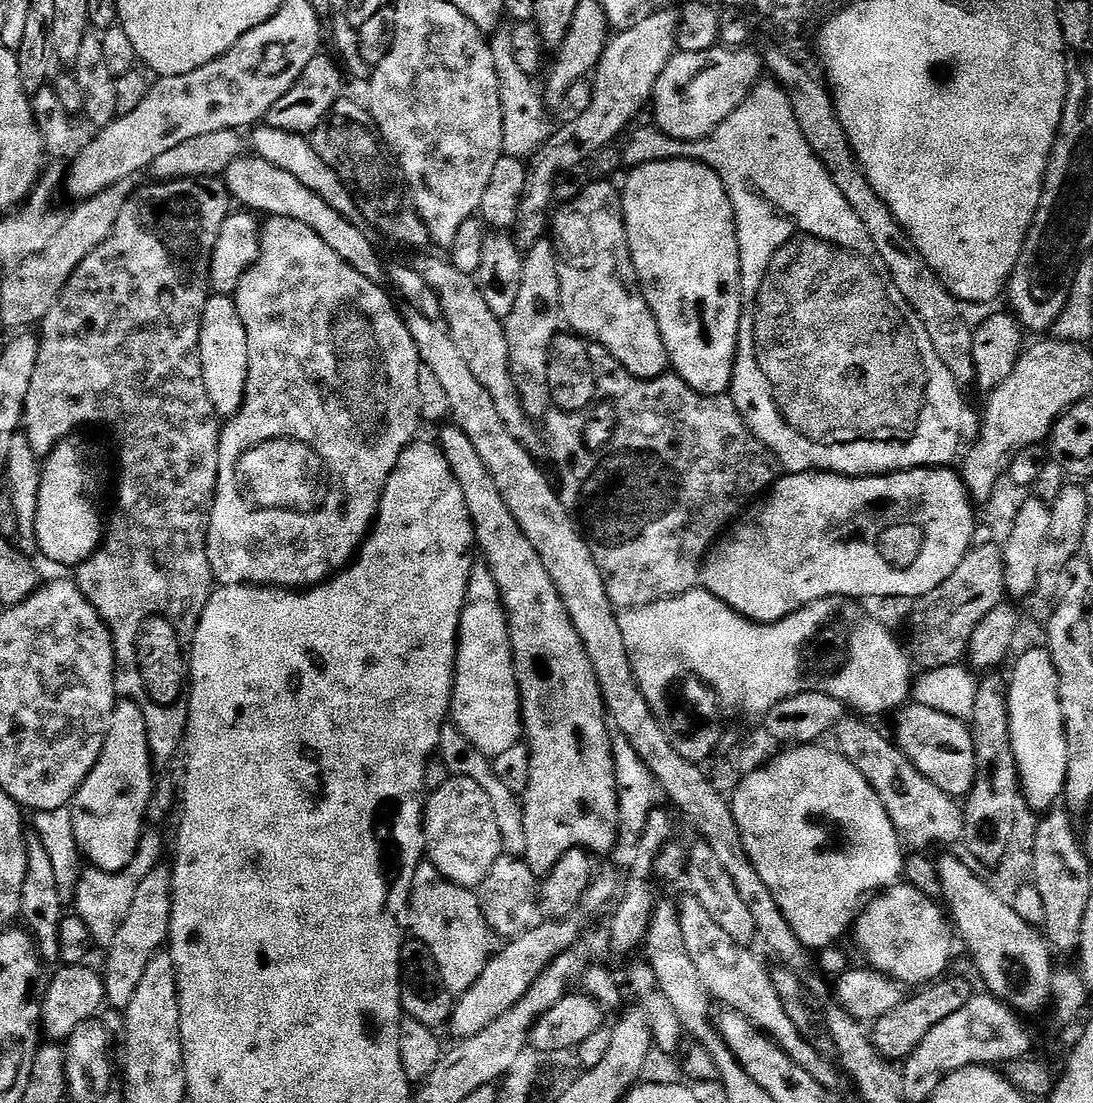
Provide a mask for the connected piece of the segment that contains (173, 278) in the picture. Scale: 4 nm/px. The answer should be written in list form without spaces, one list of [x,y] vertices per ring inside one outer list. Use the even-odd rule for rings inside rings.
[[[170,180],[167,182],[156,182],[156,208],[144,208],[144,216],[140,216],[140,224],[132,220],[132,224],[120,224],[120,232],[116,232],[116,240],[112,240],[112,251],[99,251],[97,248],[88,255],[80,268],[76,271],[70,282],[64,287],[63,294],[58,298],[58,302],[46,314],[42,322],[44,328],[44,350],[40,357],[35,357],[34,367],[30,372],[30,383],[28,385],[28,398],[24,409],[23,427],[28,428],[26,444],[31,448],[34,444],[51,444],[53,448],[69,439],[79,428],[88,428],[91,424],[101,424],[104,428],[109,428],[116,435],[116,444],[120,447],[120,497],[114,500],[114,506],[120,512],[148,512],[148,552],[160,552],[160,528],[164,528],[164,540],[168,540],[168,556],[172,556],[172,532],[176,532],[176,552],[180,552],[180,568],[184,572],[212,572],[208,553],[210,545],[208,543],[208,531],[212,525],[212,514],[218,503],[216,496],[216,483],[221,483],[222,473],[220,470],[220,434],[222,431],[222,417],[216,411],[214,402],[208,393],[207,382],[204,380],[204,367],[200,361],[200,327],[204,322],[204,311],[210,295],[208,280],[213,279],[212,265],[214,263],[214,253],[222,239],[222,233],[226,221],[229,219],[224,215],[224,204],[216,204],[212,196],[204,196],[200,188],[196,188],[197,183],[187,183],[185,180]],[[124,240],[140,240],[140,244],[124,244]],[[164,256],[180,256],[180,260],[164,260]],[[80,296],[108,296],[108,300],[124,300],[124,312],[104,312],[100,316],[100,324],[104,328],[84,328],[80,320]]]

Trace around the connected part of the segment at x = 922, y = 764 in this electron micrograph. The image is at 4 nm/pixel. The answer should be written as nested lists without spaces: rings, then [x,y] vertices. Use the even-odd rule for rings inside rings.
[[[915,702],[901,707],[894,719],[894,740],[907,760],[922,774],[926,774],[926,778],[930,778],[930,782],[934,782],[934,786],[938,786],[938,790],[942,790],[947,796],[967,797],[975,784],[977,769],[975,738],[972,737],[971,727],[963,720]]]

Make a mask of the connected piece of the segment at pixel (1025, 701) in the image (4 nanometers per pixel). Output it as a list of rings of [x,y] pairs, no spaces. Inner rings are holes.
[[[1047,647],[1030,648],[1015,662],[1007,685],[1009,736],[1020,785],[1031,810],[1049,811],[1063,795],[1068,752],[1059,696],[1059,674]]]

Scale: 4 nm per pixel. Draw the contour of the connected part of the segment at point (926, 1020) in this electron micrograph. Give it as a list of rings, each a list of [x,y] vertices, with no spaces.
[[[974,968],[970,970],[963,976],[949,975],[935,981],[925,987],[922,994],[905,997],[890,1013],[876,1020],[872,1026],[872,1037],[880,1056],[889,1062],[895,1062],[910,1055],[913,1050],[915,1053],[921,1047],[927,1032],[968,1004],[976,992],[974,985],[981,983],[979,971]]]

